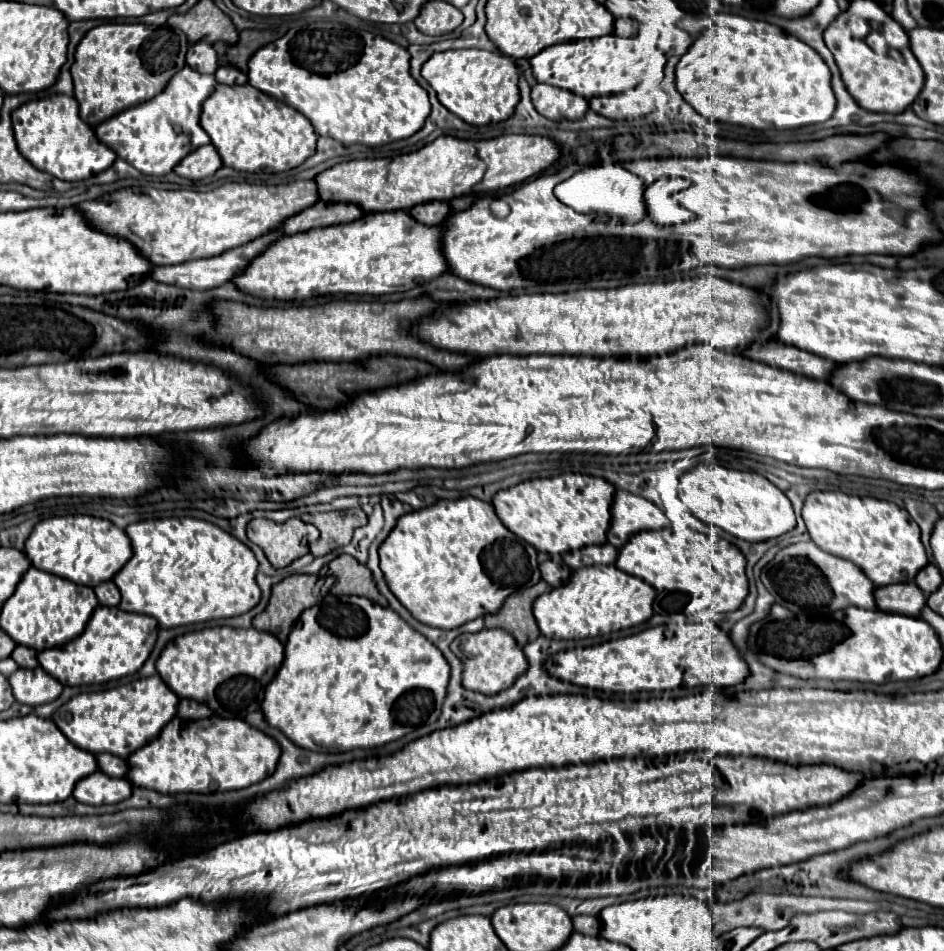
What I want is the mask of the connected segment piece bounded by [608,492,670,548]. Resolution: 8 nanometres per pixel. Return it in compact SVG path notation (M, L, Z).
M616 492L612 504L612 520L608 530L608 542L614 548L622 548L626 540L644 530L668 528L670 522L654 504L642 500L642 496L634 496L630 492Z

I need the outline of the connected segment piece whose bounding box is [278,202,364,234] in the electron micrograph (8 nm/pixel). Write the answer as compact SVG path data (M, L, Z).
M318 202L310 208L306 208L304 212L292 216L290 220L286 220L278 230L284 230L286 234L296 234L296 232L318 228L318 226L332 226L332 224L338 224L338 222L352 222L352 220L358 220L362 214L364 212L358 212L358 208L354 208L354 204Z

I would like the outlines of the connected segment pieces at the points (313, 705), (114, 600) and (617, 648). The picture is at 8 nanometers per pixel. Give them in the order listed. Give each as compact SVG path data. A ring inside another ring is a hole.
M330 594L318 606L312 606L312 608L304 610L302 616L296 620L284 650L286 650L284 662L282 662L278 674L274 676L274 680L266 688L266 696L264 696L264 702L262 702L262 712L264 712L270 726L274 726L274 728L282 730L286 736L290 736L290 740L294 744L298 744L302 748L308 748L308 750L314 750L314 752L346 752L346 750L354 750L354 748L384 746L388 742L398 740L404 734L412 732L416 726L424 724L426 718L430 718L430 708L434 710L434 722L436 722L438 716L440 716L440 710L442 710L442 702L446 700L446 690L448 690L448 682L450 682L450 664L446 662L442 652L426 636L412 630L394 610L382 608L380 604L376 604L368 598L362 598L362 596L348 596L348 602L342 604L342 598L336 598L336 596Z
M112 580L98 584L94 588L94 592L96 592L102 606L118 606L120 604L120 590Z
M706 610L686 614L686 620L700 624L680 626L654 626L644 631L610 640L590 648L564 650L552 656L548 672L564 682L578 686L608 690L608 692L640 692L640 690L670 690L678 686L712 684L722 689L740 684L748 678L750 670L730 636L718 624L702 622Z

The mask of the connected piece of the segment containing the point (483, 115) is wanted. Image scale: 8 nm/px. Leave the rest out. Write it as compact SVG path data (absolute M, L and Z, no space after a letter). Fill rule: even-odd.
M476 48L438 52L422 66L422 76L436 90L438 100L452 114L474 126L508 120L514 114L514 106L520 98L516 64L500 52Z

